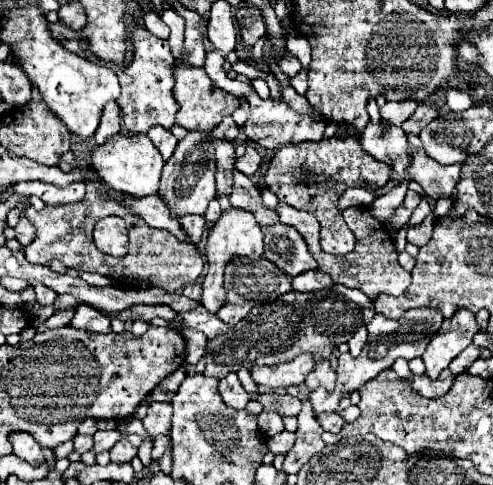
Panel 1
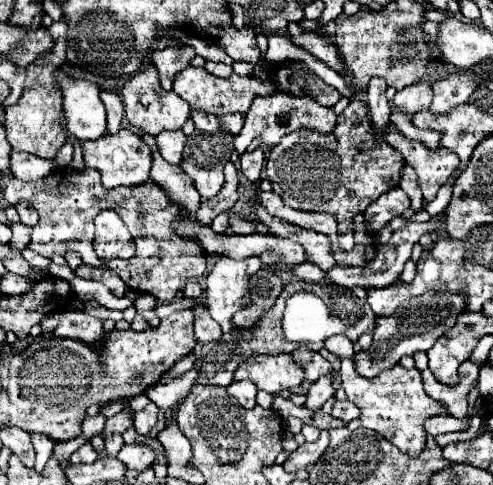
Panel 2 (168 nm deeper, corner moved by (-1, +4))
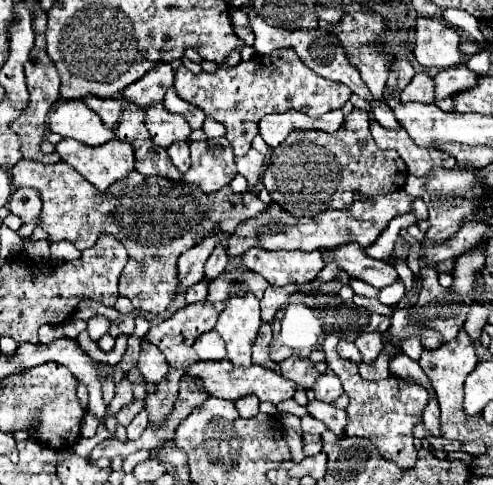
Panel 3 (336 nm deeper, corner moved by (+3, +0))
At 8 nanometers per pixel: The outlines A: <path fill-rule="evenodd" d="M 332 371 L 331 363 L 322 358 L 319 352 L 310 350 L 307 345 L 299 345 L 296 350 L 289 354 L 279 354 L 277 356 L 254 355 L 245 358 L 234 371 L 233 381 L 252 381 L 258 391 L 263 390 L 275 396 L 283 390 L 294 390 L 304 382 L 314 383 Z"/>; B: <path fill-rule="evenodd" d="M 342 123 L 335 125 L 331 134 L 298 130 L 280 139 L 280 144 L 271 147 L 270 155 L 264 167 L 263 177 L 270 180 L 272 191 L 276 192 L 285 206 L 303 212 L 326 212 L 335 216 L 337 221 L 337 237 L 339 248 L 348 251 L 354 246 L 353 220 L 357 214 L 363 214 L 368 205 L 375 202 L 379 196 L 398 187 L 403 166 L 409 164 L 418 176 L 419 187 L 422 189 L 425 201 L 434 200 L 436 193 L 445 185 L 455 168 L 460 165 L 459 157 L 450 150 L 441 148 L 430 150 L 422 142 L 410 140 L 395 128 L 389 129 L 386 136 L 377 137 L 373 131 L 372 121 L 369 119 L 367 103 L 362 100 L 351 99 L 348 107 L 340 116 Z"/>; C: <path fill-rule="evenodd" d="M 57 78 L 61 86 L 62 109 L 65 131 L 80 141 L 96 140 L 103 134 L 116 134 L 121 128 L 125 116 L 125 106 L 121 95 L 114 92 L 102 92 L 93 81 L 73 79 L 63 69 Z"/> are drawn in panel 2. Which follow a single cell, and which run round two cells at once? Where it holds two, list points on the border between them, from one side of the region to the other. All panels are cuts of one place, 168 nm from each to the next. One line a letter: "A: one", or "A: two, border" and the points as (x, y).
A: two, border (291, 353), (291, 357), (302, 368), (305, 381)
B: two, border (381, 138), (402, 154), (405, 163)
C: two, border (101, 91), (99, 98), (105, 108), (107, 132)

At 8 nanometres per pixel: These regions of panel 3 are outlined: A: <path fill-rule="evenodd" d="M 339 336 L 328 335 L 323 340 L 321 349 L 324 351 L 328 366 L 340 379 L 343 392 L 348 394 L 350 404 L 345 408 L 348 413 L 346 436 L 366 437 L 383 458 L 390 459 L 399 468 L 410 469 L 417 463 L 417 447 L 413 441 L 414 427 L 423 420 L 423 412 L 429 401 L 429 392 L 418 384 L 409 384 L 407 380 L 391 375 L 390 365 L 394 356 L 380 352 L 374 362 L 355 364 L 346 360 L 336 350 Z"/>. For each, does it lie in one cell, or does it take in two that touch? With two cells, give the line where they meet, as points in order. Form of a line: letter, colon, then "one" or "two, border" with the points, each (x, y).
A: two, border (358, 364), (358, 372), (368, 380), (382, 379), (390, 374)

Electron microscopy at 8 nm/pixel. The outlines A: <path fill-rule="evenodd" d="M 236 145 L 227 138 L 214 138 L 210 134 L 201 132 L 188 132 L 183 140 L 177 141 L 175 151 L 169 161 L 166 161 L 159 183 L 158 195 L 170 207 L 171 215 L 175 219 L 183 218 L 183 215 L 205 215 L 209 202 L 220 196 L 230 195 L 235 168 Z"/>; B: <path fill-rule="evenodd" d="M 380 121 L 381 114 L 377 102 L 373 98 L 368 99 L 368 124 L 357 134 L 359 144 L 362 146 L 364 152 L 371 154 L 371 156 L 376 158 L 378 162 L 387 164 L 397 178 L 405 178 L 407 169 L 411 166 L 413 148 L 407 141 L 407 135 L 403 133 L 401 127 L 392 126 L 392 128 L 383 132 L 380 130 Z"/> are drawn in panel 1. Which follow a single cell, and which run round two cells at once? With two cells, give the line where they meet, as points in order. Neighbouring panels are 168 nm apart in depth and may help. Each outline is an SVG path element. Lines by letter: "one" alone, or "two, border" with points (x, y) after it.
A: two, border (212, 137), (211, 145), (215, 160), (215, 189), (218, 195)
B: one

